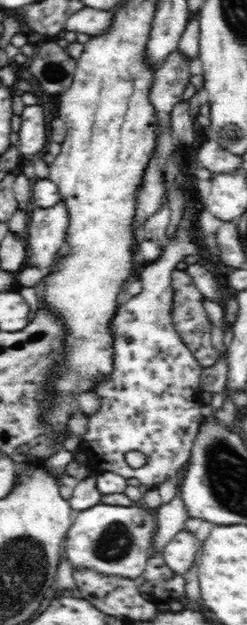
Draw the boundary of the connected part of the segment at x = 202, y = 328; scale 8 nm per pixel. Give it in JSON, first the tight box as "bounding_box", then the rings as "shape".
{"bounding_box":[171,269,219,367],"shape":[[[176,269],[172,271],[172,288],[173,288],[173,307],[171,317],[173,328],[180,335],[187,347],[192,351],[194,358],[202,367],[212,366],[218,358],[219,351],[212,345],[210,339],[210,321],[204,309],[203,294],[193,283],[192,277],[186,270]]]}

